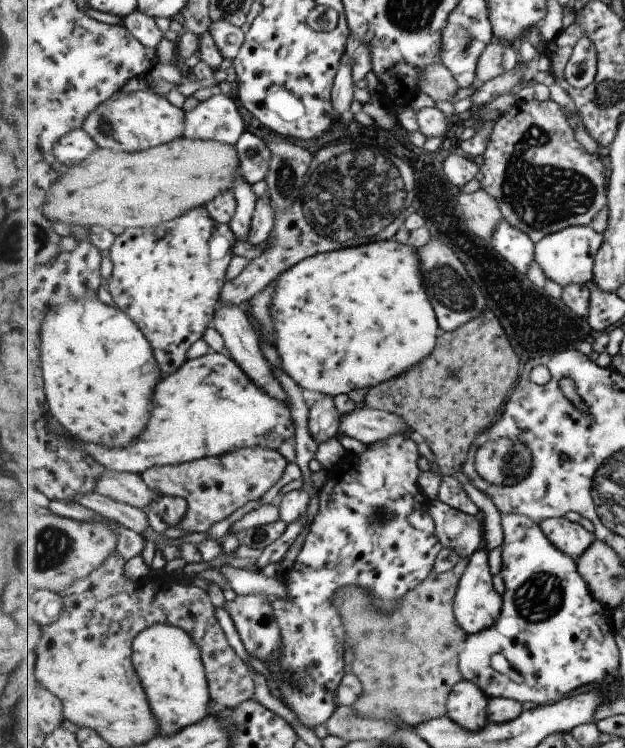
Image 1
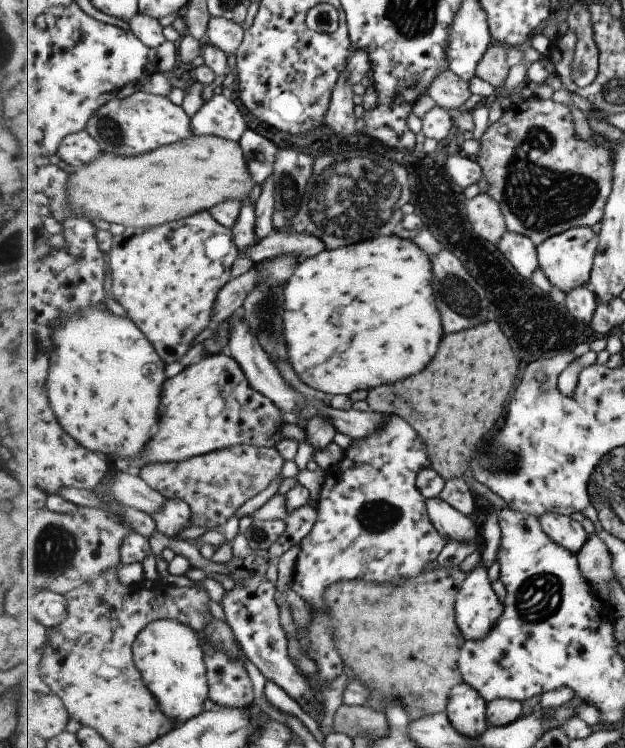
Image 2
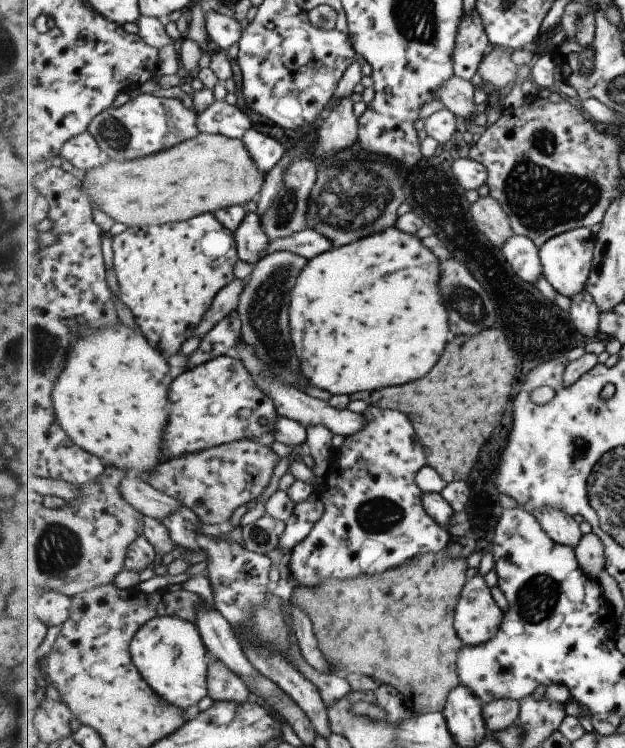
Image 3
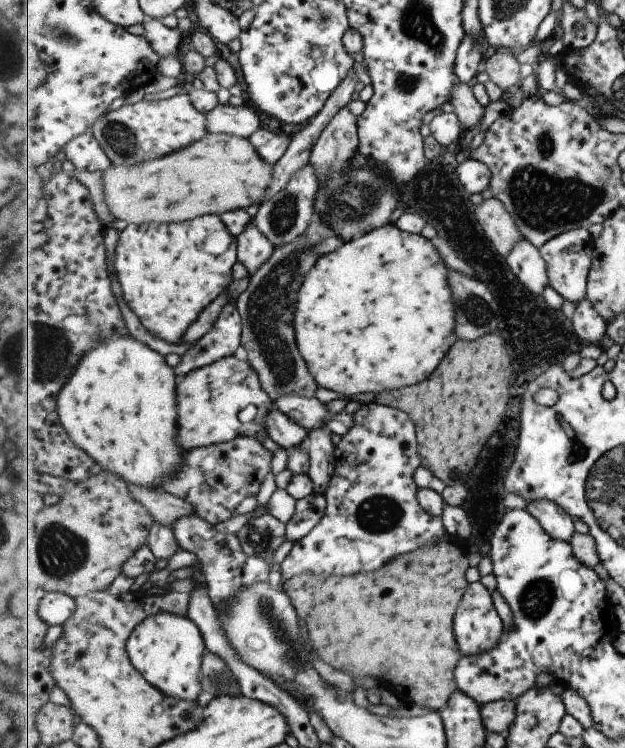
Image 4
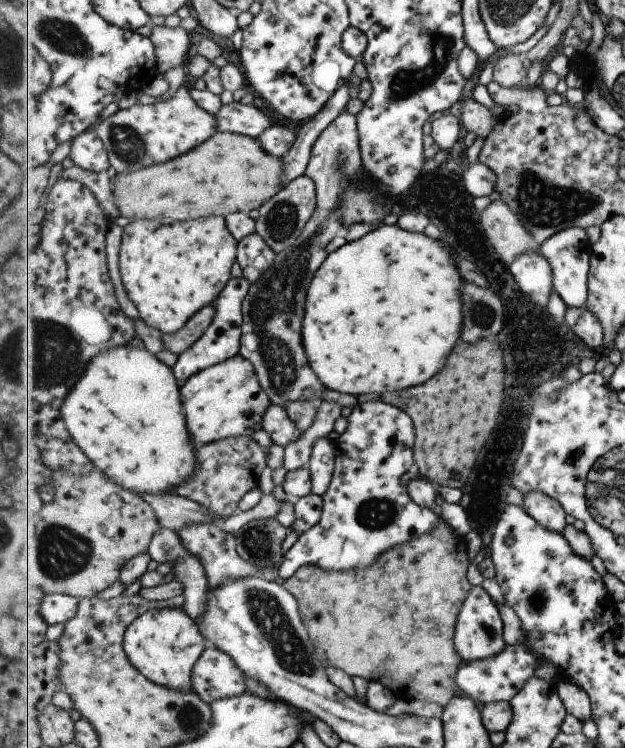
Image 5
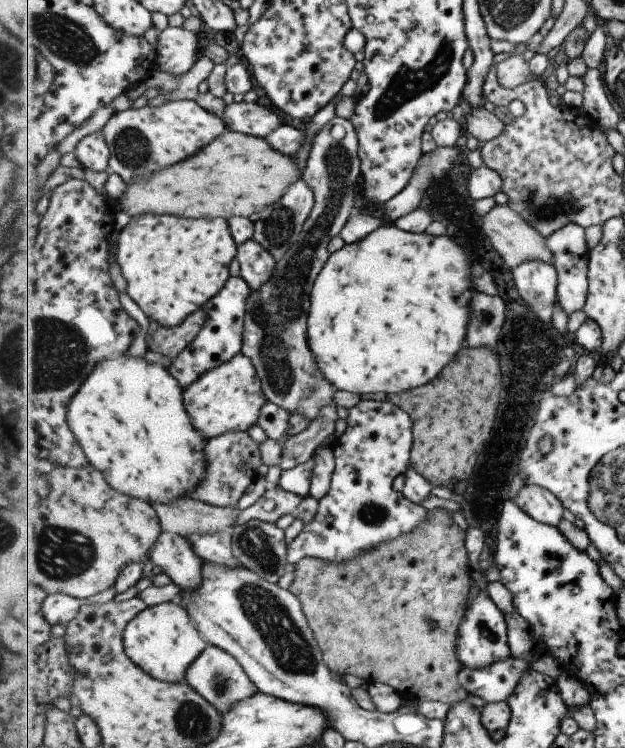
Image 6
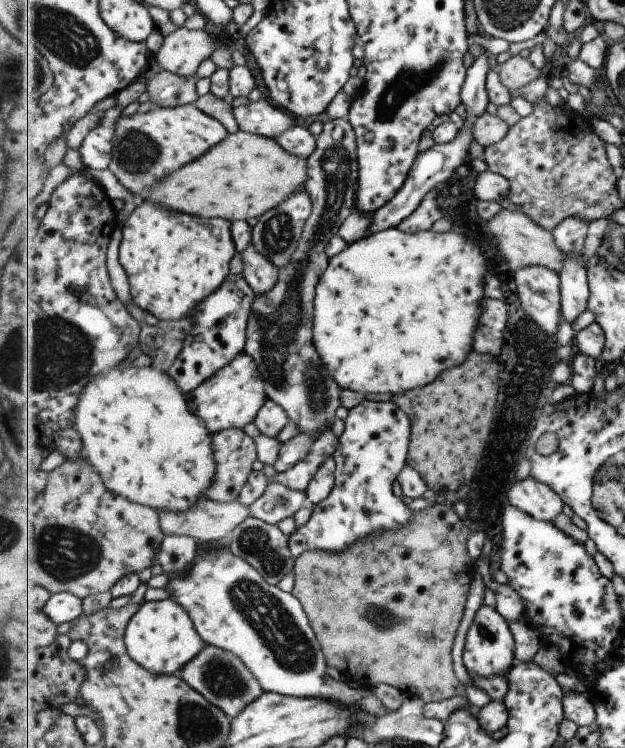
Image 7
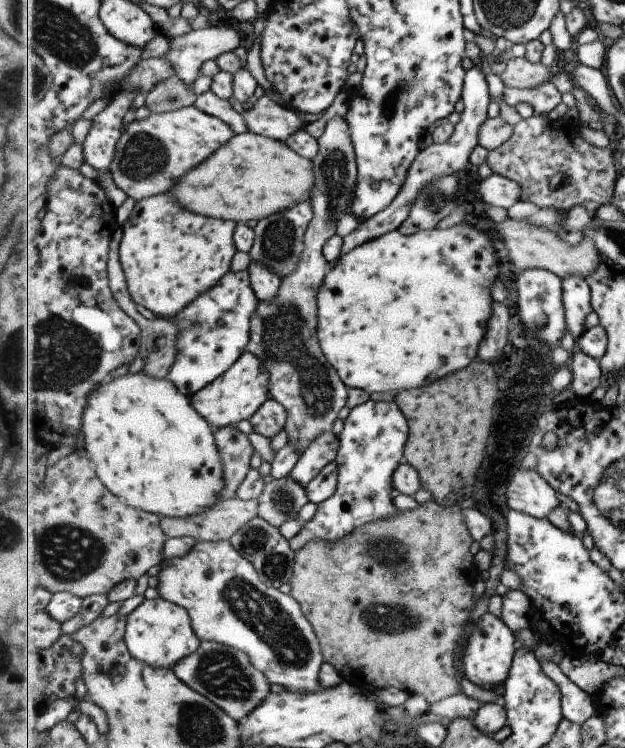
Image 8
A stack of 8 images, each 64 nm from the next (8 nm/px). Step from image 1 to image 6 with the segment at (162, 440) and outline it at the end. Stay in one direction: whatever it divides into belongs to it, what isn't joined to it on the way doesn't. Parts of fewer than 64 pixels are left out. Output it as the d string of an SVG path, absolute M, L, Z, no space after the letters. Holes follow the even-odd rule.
M242 352L213 370L209 370L184 388L185 408L193 418L195 428L210 441L227 432L245 432L258 424L261 410L268 403L256 365Z

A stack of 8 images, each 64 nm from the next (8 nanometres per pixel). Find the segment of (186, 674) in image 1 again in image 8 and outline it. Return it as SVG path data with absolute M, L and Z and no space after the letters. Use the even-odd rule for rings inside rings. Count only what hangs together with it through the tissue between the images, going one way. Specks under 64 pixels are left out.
M166 598L144 599L128 614L125 642L130 652L149 666L173 669L177 662L197 652L202 640L193 630L192 616L184 606Z

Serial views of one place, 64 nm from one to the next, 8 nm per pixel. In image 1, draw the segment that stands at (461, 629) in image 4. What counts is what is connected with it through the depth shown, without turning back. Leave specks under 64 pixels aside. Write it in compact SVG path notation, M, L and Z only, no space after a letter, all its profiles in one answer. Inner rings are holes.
M484 547L474 553L461 575L461 582L457 589L454 610L458 623L461 628L464 628L467 635L474 635L491 628L503 612L504 597L493 586L489 553Z

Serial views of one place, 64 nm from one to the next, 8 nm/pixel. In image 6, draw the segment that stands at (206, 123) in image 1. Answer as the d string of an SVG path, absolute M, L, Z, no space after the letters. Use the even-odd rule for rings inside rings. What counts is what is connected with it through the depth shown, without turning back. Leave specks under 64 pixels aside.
M231 103L225 110L224 123L229 131L267 138L283 123L269 108L254 103Z

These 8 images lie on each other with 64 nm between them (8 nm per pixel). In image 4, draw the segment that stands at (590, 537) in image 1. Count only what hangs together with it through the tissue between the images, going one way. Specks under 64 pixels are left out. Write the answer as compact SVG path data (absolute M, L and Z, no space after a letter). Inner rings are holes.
M535 500L526 504L526 509L532 513L533 516L540 520L544 525L547 534L557 538L557 540L565 540L571 543L571 538L575 536L575 520L571 515L551 500Z

